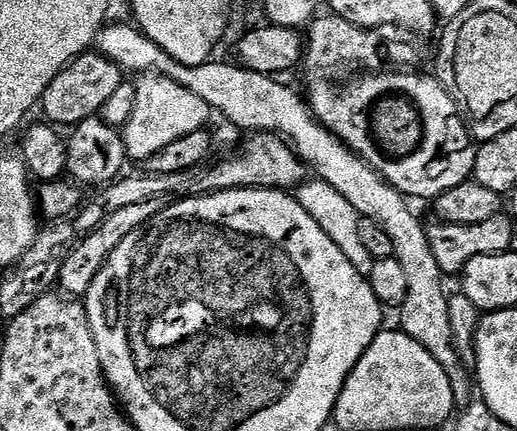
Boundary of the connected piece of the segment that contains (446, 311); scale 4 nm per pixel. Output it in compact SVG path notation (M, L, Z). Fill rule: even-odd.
M110 22L101 28L101 32L97 35L95 47L100 55L107 57L115 65L119 65L122 72L137 71L136 73L167 75L171 81L191 89L191 93L195 93L195 97L203 97L203 101L207 101L209 108L216 114L218 111L223 118L230 119L235 126L242 127L245 133L272 133L281 136L293 148L297 158L305 163L308 168L311 168L312 174L316 178L322 179L327 185L331 185L331 189L343 193L343 197L347 197L347 201L351 201L351 205L355 205L355 209L361 214L362 220L372 221L381 226L383 233L387 233L387 237L391 237L393 258L399 261L399 265L403 265L407 276L407 298L403 300L403 305L399 308L399 315L401 315L400 330L404 331L407 337L419 341L419 345L423 345L423 349L427 349L427 353L431 353L431 357L435 357L435 361L439 361L439 365L443 365L443 373L447 373L447 377L451 381L454 404L461 409L468 407L475 395L475 383L471 378L470 368L468 371L465 368L464 361L461 360L464 359L462 352L458 351L457 345L453 341L451 309L449 308L451 295L450 292L445 292L446 280L439 269L439 261L435 261L435 253L431 253L431 241L427 241L427 233L425 232L426 224L421 223L420 217L413 212L412 205L414 206L414 204L410 202L406 195L399 189L392 187L374 167L367 165L367 161L359 158L338 135L331 134L313 115L308 102L303 98L302 92L300 95L299 92L292 91L287 84L281 83L285 81L280 78L248 71L240 65L232 67L229 63L217 63L218 61L188 67L175 62L162 47L155 45L155 41L148 39L136 26L130 25L128 27L125 23L112 23Z

